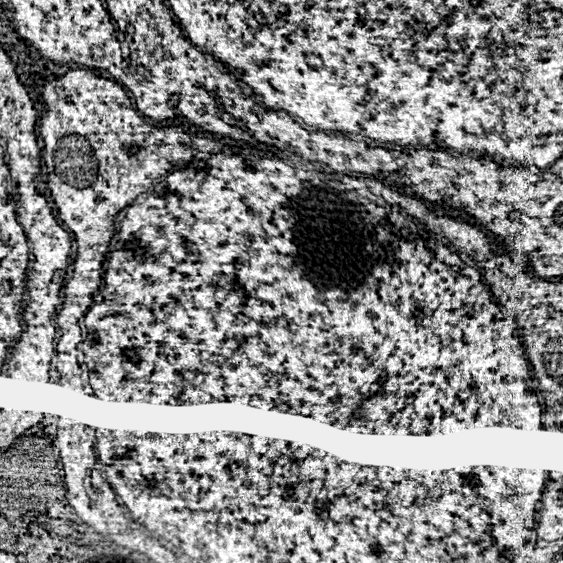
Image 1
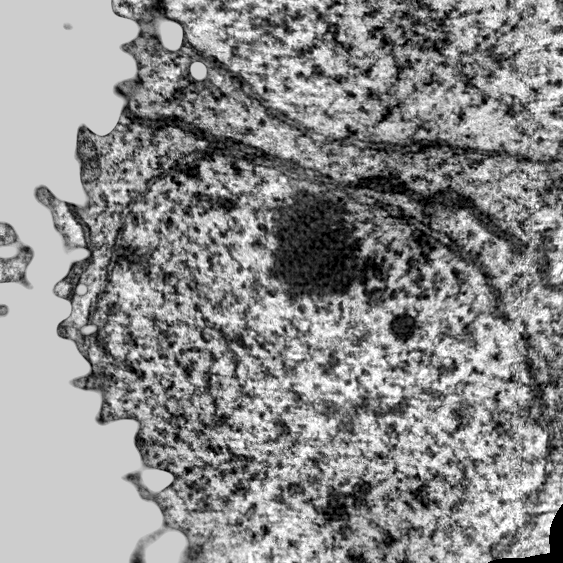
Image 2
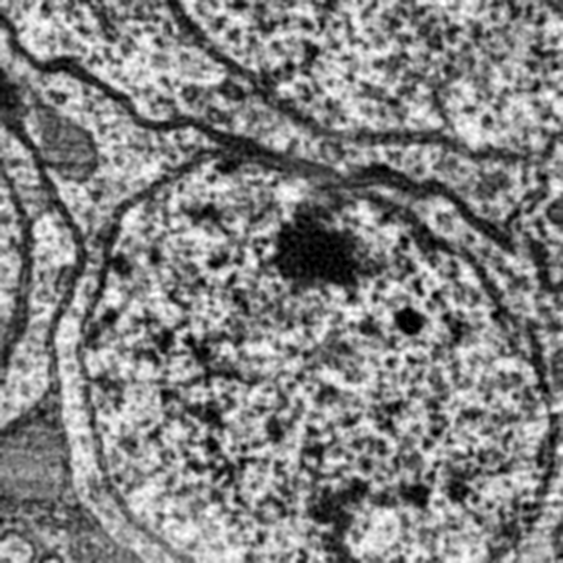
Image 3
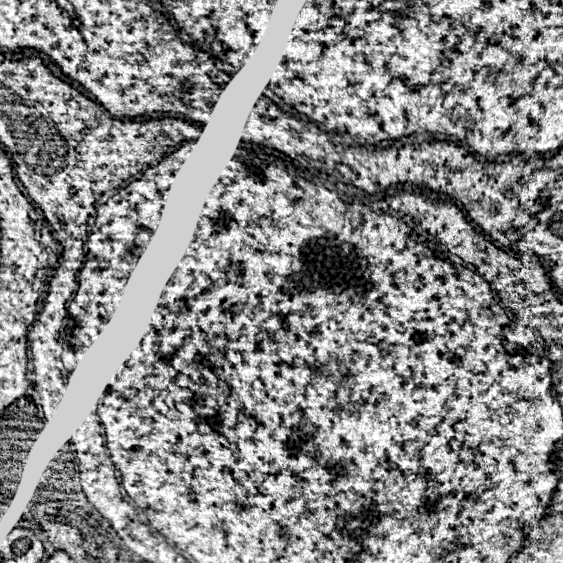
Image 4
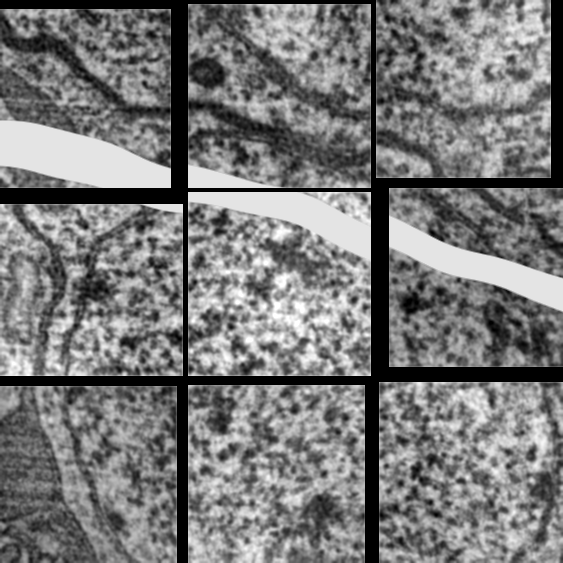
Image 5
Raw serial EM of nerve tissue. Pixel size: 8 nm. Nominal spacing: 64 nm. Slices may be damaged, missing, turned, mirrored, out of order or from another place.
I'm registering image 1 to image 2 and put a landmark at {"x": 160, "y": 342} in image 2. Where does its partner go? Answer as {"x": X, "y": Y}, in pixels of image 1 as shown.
{"x": 160, "y": 325}

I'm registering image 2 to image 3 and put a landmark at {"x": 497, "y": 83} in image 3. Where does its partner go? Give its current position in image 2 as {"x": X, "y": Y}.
{"x": 504, "y": 84}

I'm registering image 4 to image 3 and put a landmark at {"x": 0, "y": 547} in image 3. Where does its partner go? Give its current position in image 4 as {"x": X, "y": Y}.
{"x": 7, "y": 549}

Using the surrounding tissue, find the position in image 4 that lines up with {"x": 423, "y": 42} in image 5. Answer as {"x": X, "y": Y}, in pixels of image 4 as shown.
{"x": 450, "y": 72}

